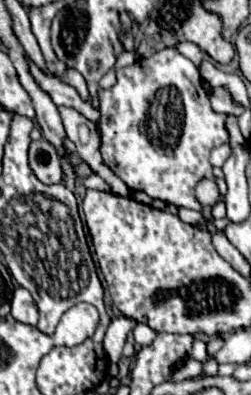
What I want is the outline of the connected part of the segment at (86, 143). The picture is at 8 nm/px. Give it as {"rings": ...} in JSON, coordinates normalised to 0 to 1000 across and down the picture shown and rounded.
{"rings":[[[231,271],[231,281],[263,327],[263,347],[303,367],[303,382],[327,397],[327,408],[351,413],[359,428],[438,468],[446,489],[478,499],[518,499],[518,478],[502,473],[502,463],[478,448],[462,448],[462,438],[446,438],[446,428],[398,397],[390,322],[367,316],[367,306],[335,301],[319,286],[303,286],[303,276]]]}

